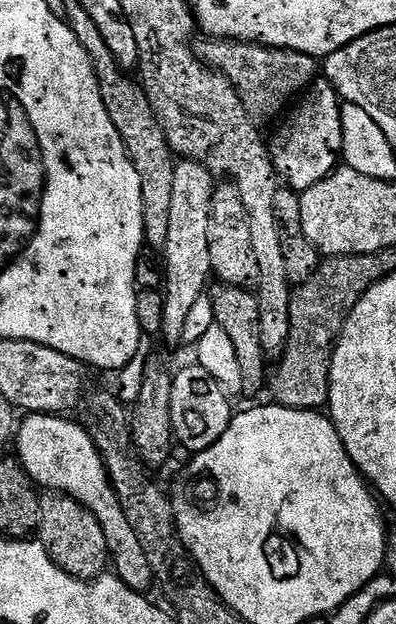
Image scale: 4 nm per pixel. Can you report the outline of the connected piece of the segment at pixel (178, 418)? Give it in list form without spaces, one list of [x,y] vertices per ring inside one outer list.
[[[191,364],[187,370],[177,371],[173,375],[173,386],[171,388],[171,418],[174,425],[175,439],[189,452],[206,450],[228,428],[232,417],[230,410],[231,399],[228,397],[222,385],[204,368],[197,364]]]

